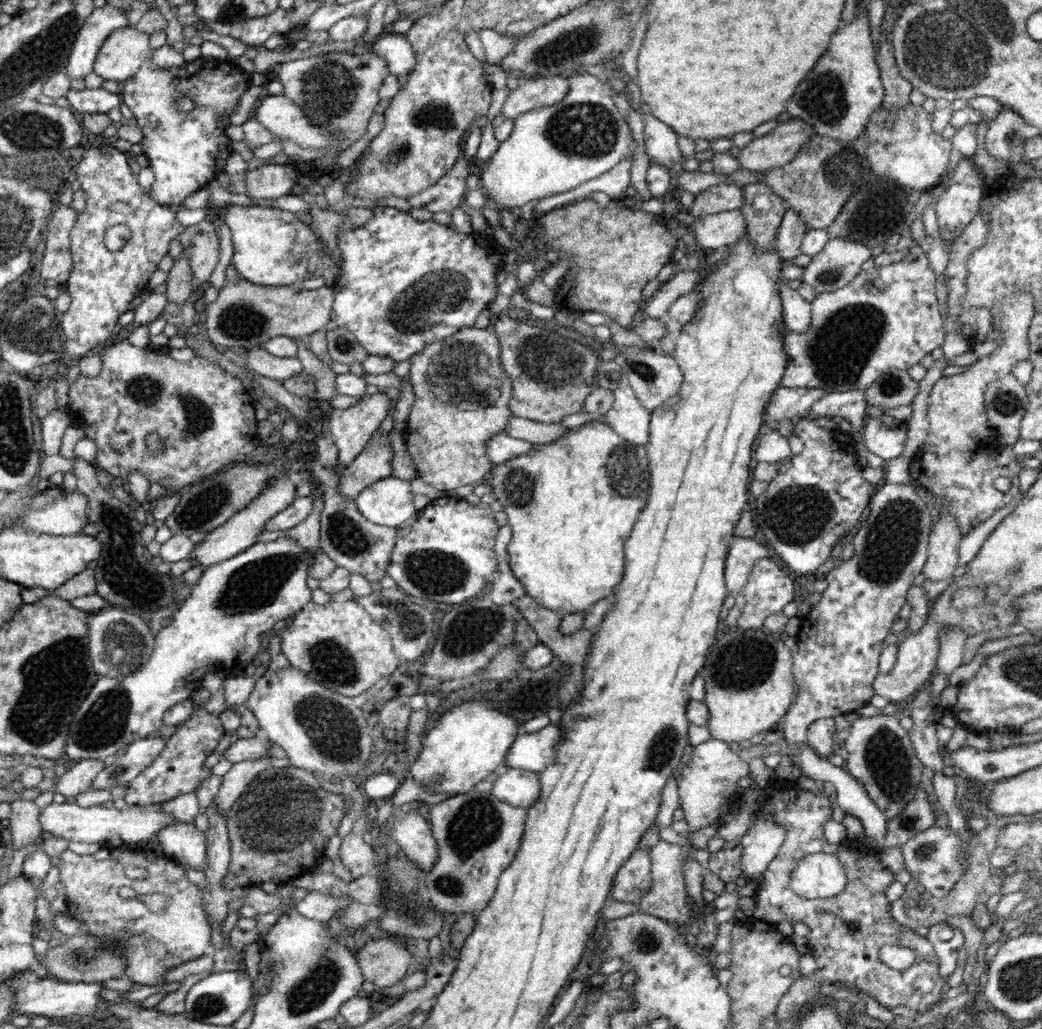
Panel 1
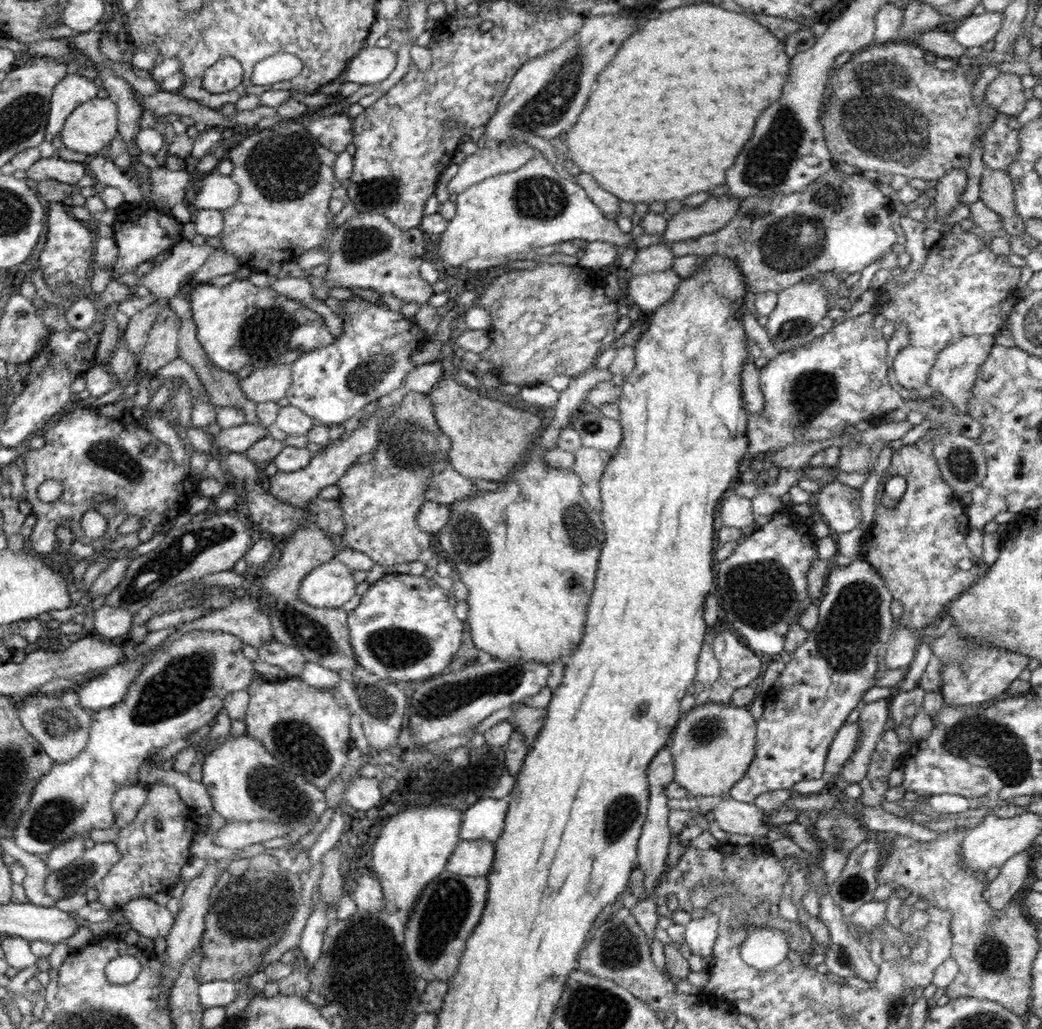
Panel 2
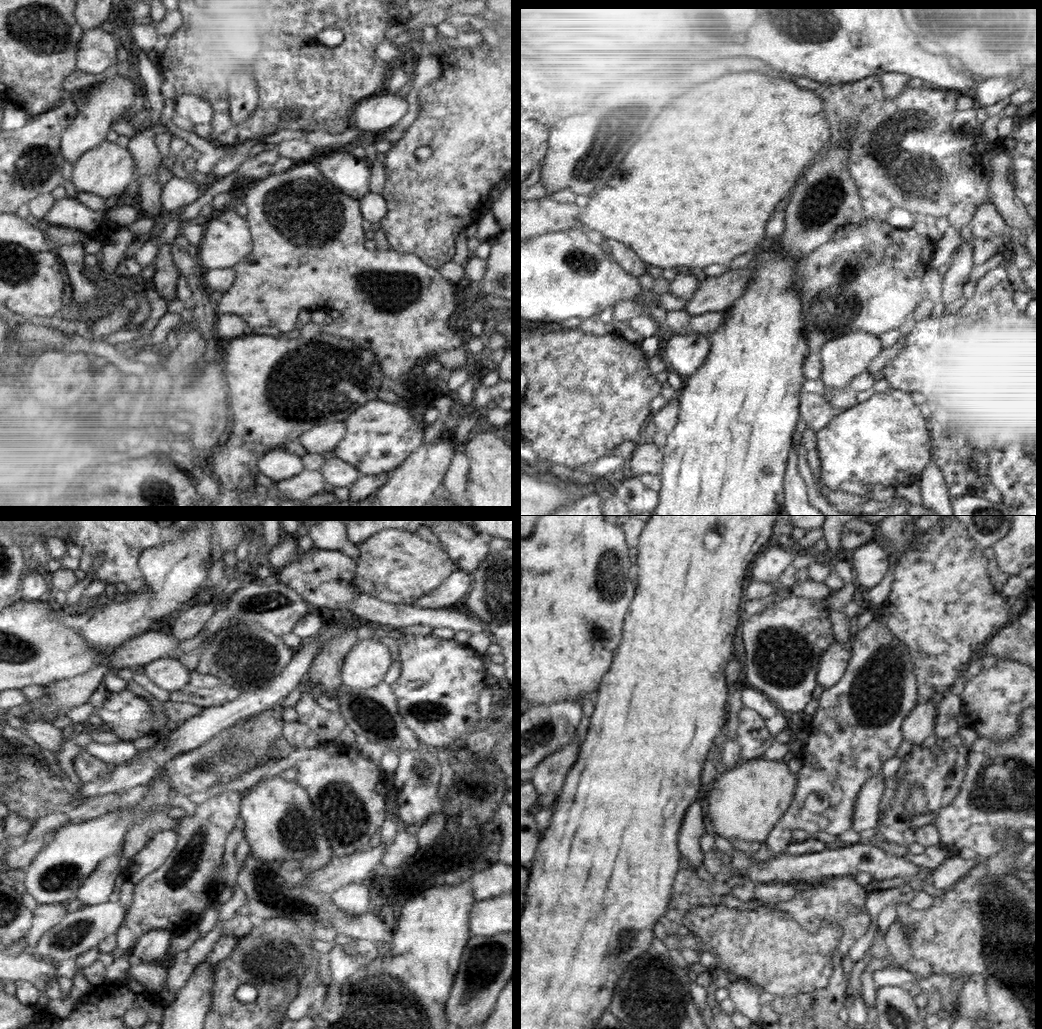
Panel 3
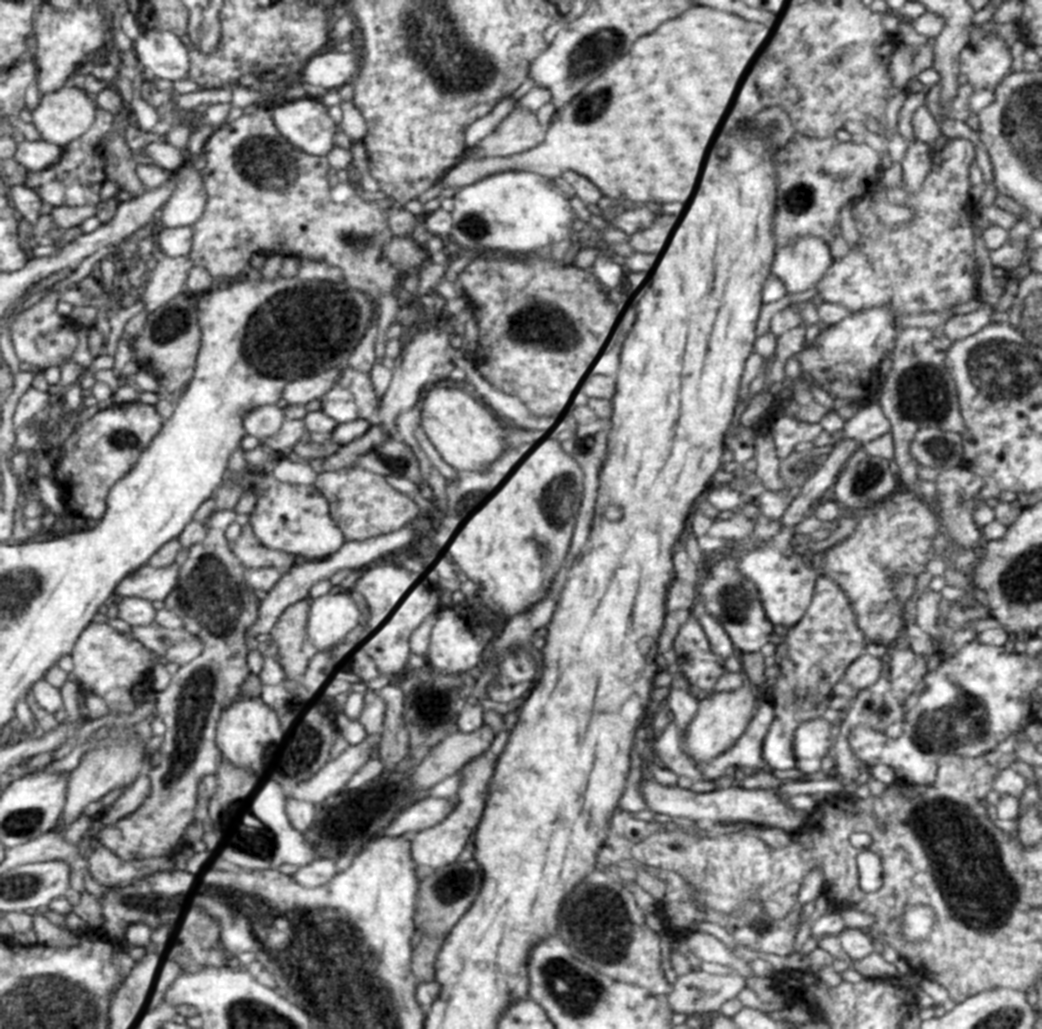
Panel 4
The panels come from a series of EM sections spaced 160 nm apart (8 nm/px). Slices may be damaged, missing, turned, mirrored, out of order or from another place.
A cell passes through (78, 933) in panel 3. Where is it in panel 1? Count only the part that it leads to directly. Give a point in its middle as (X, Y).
(140, 755)

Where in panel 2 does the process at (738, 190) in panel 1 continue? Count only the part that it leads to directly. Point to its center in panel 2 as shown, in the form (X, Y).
(653, 258)

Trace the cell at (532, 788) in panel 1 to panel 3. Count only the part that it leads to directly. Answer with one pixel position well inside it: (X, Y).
(502, 915)

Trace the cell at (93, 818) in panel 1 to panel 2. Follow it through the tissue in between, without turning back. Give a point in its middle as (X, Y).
(30, 922)

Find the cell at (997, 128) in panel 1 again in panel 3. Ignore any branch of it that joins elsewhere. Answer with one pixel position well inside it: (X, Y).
(986, 222)

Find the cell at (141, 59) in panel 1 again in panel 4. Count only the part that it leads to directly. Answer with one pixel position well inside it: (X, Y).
(60, 118)

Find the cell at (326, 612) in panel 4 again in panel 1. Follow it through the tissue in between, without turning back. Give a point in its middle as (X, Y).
(389, 503)

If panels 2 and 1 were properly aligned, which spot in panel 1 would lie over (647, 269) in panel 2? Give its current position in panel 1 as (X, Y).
(701, 202)

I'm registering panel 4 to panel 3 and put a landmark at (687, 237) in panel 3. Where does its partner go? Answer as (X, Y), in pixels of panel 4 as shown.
(655, 176)

